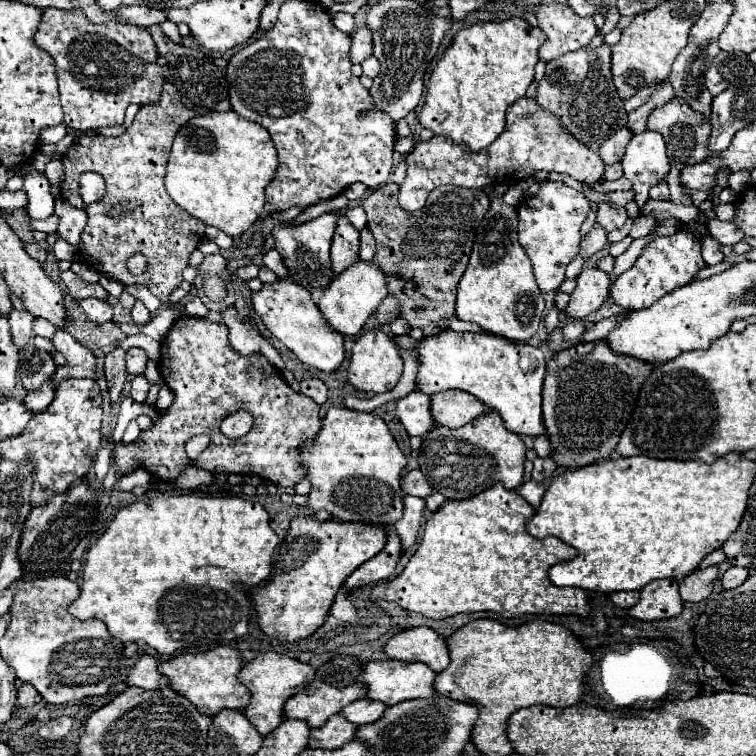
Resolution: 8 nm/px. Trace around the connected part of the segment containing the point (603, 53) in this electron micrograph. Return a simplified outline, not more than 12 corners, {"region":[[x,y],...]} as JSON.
{"region":[[608,45],[550,61],[536,103],[594,151],[626,125]]}

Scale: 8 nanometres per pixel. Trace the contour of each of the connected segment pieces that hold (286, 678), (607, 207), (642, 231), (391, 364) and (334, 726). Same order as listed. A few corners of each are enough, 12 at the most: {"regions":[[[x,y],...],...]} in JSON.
{"regions":[[[260,653],[238,679],[250,689],[246,717],[262,735],[284,721],[284,703],[316,669]],[[600,201],[596,223],[606,231],[622,229],[628,215],[612,203]],[[640,215],[632,223],[630,237],[646,237],[656,225],[652,217]],[[382,329],[362,333],[348,379],[366,393],[394,389],[402,357]],[[332,715],[310,731],[312,749],[340,749],[356,725]]]}

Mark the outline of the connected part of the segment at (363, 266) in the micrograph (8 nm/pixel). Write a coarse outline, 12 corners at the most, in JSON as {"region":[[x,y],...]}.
{"region":[[358,261],[318,299],[326,325],[358,335],[388,295],[378,265]]}

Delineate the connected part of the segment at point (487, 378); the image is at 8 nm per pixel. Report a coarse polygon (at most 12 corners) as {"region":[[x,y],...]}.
{"region":[[444,331],[420,349],[426,395],[468,391],[508,431],[546,435],[542,349]]}

